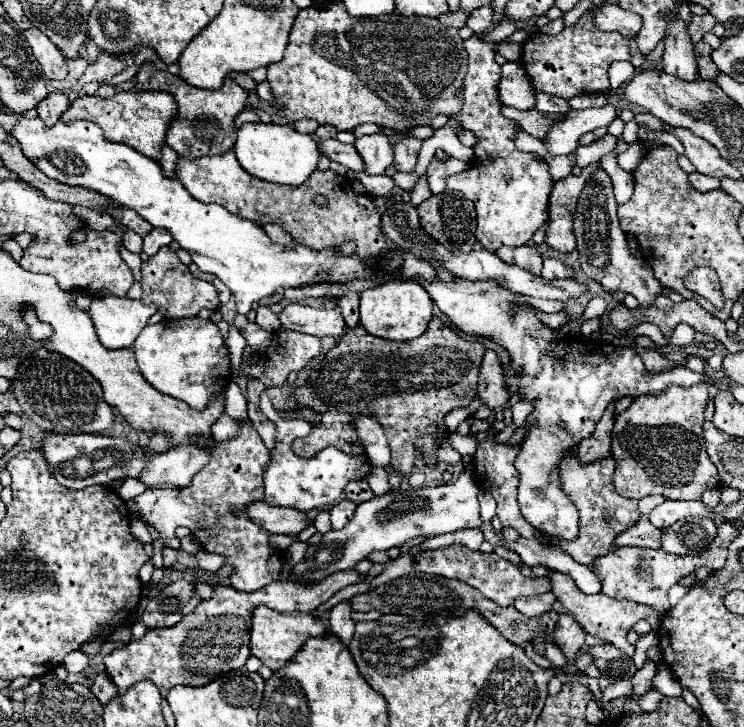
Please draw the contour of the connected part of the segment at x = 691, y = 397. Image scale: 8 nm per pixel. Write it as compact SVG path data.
M707 383L689 389L669 387L663 395L639 397L615 419L611 457L615 459L613 481L619 495L631 499L663 495L677 501L701 499L705 489L719 487L717 467L711 463L703 441L707 387Z

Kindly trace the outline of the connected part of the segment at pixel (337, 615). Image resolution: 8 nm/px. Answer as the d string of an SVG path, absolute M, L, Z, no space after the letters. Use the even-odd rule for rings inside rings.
M343 601L335 605L329 613L329 633L335 635L341 643L349 645L355 633L355 621L351 619L351 607L349 601Z

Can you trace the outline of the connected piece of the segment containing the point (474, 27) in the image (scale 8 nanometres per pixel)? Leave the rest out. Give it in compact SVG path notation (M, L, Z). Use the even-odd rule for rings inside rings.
M481 7L481 9L475 9L469 19L467 19L467 27L475 33L485 33L489 27L491 27L491 17L493 17L493 11L491 7Z

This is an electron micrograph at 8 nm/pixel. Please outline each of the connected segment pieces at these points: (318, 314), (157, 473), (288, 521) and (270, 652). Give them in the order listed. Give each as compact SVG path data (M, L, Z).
M291 303L283 307L279 313L279 321L285 329L309 333L315 337L335 337L343 339L345 323L339 315L339 309L313 309L299 303Z
M179 445L165 453L151 455L147 459L147 467L139 481L147 487L171 485L171 487L187 487L193 475L203 469L209 461L211 453L197 445Z
M265 501L251 503L251 507L247 507L247 513L265 531L277 535L299 535L303 529L311 525L305 513L295 509L285 509L285 507L273 507Z
M257 607L253 613L253 627L251 627L251 653L263 661L271 671L283 667L295 653L305 645L309 637L323 637L325 625L321 619L313 617L311 613L279 613L269 607Z

